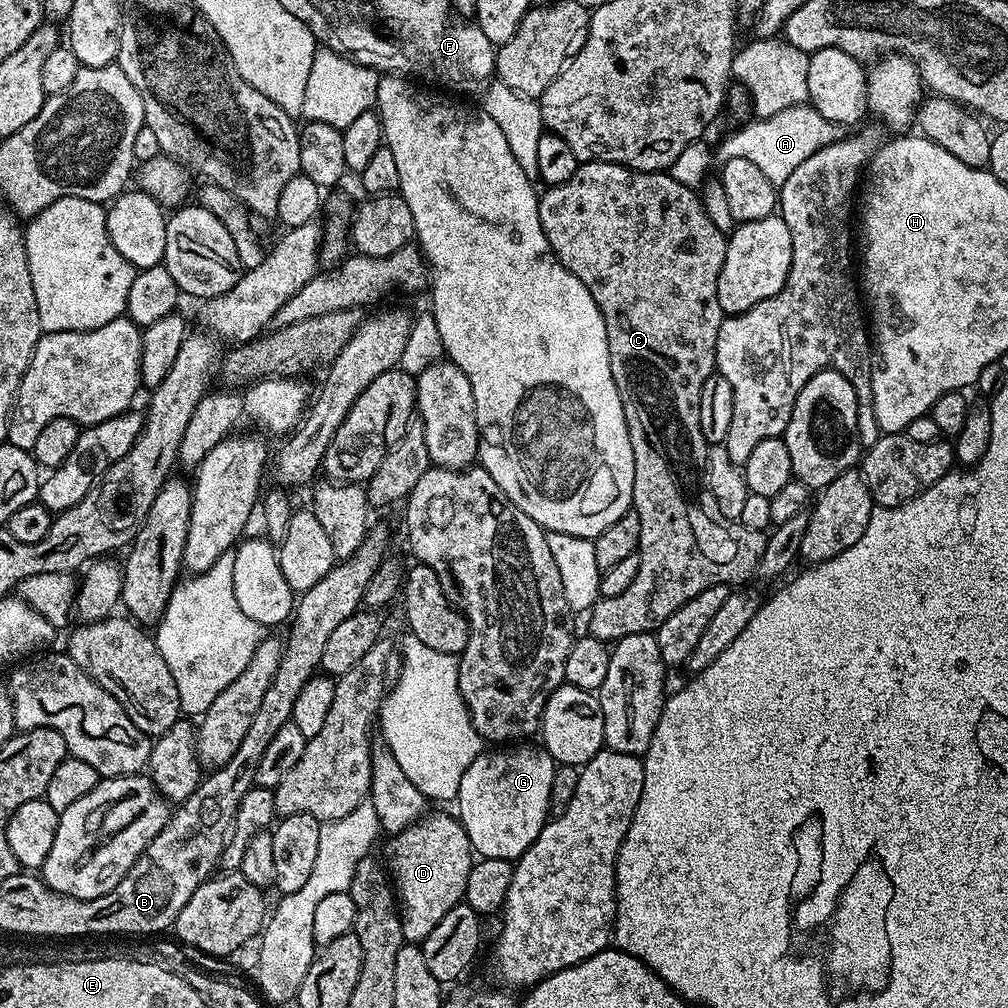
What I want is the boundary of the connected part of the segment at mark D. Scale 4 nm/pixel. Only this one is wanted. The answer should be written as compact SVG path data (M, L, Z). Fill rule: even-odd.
M427 813L389 840L388 868L398 895L405 943L423 943L430 931L464 898L466 881L474 863L472 844L455 815Z

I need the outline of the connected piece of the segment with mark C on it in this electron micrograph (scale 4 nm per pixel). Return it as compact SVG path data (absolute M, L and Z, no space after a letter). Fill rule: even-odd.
M590 160L581 163L566 178L566 182L545 187L539 193L540 221L542 230L554 250L554 254L590 290L602 318L606 322L606 338L610 350L610 374L614 374L614 382L618 386L618 394L622 398L622 410L626 414L626 426L630 430L630 446L634 446L634 494L632 495L632 508L638 514L638 522L642 522L642 534L640 535L640 547L638 555L638 574L634 574L634 582L622 590L617 596L606 596L596 601L587 613L587 631L594 638L605 642L615 642L630 634L642 634L643 632L655 633L656 629L678 610L690 598L702 594L702 590L710 590L715 584L740 586L743 580L753 579L758 562L762 558L762 550L766 550L768 536L758 530L750 530L738 522L721 522L717 519L716 500L712 497L707 487L684 488L680 492L680 484L700 484L704 466L708 462L708 446L702 434L700 425L700 399L702 398L702 386L706 386L706 378L710 378L716 372L716 343L720 327L725 320L722 306L718 306L718 274L722 270L722 262L726 258L726 246L728 245L725 233L710 222L706 214L701 197L691 188L687 188L681 182L676 182L667 171L638 172L634 168L626 168L623 164L603 164L600 160Z

